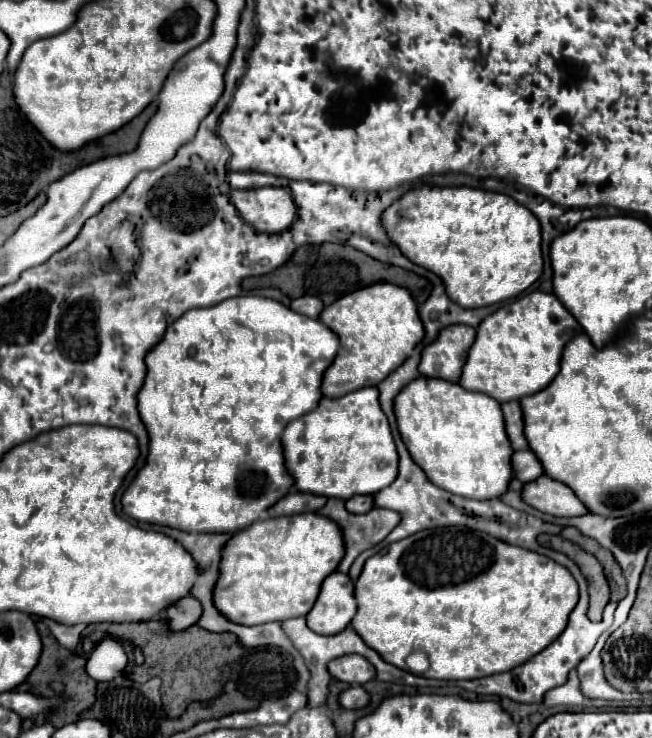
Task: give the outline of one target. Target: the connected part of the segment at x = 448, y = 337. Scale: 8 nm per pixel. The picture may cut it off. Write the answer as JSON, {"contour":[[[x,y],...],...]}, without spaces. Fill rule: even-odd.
{"contour":[[[450,325],[442,329],[432,345],[422,351],[420,373],[458,383],[468,351],[474,345],[476,329],[468,325]]]}

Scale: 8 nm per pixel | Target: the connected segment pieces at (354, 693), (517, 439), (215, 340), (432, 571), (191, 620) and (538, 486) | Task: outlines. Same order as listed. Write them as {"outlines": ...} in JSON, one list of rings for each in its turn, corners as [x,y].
{"outlines":[[[[360,685],[350,687],[340,695],[340,705],[344,709],[364,709],[368,703],[370,703],[370,695]]],[[[508,401],[506,405],[502,405],[504,417],[506,417],[506,433],[514,445],[514,451],[526,451],[528,441],[524,437],[524,415],[522,415],[522,407],[518,401]]],[[[256,295],[234,297],[214,307],[186,311],[166,329],[162,341],[146,355],[148,375],[146,375],[142,391],[138,393],[138,401],[140,401],[138,409],[150,435],[150,455],[146,465],[138,471],[134,481],[124,491],[122,511],[128,517],[142,523],[158,523],[158,525],[168,525],[180,531],[194,531],[194,533],[204,533],[204,531],[206,533],[236,533],[250,527],[260,517],[262,511],[266,511],[278,499],[288,495],[288,491],[294,487],[294,477],[286,473],[288,469],[286,469],[286,459],[282,449],[282,433],[290,421],[318,407],[322,399],[322,377],[326,369],[330,367],[330,363],[336,359],[338,349],[340,349],[340,337],[332,329],[328,329],[324,323],[320,323],[318,319],[300,315],[292,311],[290,307],[282,305],[280,301],[274,301],[268,297],[256,297]]],[[[436,527],[436,529],[428,529],[428,535],[420,533],[420,535],[410,535],[402,541],[396,541],[388,547],[388,553],[374,555],[366,561],[362,575],[356,581],[356,601],[358,601],[358,611],[352,619],[352,627],[358,631],[358,635],[366,641],[366,645],[370,645],[372,649],[376,649],[380,653],[380,657],[384,661],[390,661],[392,665],[396,665],[398,669],[406,669],[406,657],[412,651],[424,651],[430,659],[430,669],[426,673],[422,673],[422,677],[428,679],[446,679],[446,681],[458,681],[458,679],[480,679],[480,677],[488,677],[488,675],[496,675],[496,673],[506,673],[512,671],[514,667],[526,663],[530,657],[538,655],[542,649],[546,649],[550,643],[554,643],[562,631],[568,625],[568,617],[574,611],[576,603],[578,603],[578,583],[572,577],[572,573],[558,565],[556,561],[552,561],[546,555],[516,547],[516,545],[508,545],[504,541],[498,541],[496,537],[490,537],[486,533],[480,531],[472,531],[466,527]]],[[[184,597],[180,599],[176,605],[172,605],[166,611],[168,619],[170,619],[170,627],[172,629],[188,629],[192,625],[196,625],[202,617],[202,603],[196,601],[194,597]]],[[[548,475],[538,477],[538,481],[526,483],[522,497],[534,509],[550,513],[554,517],[580,517],[590,513],[568,485],[550,479]]]]}

